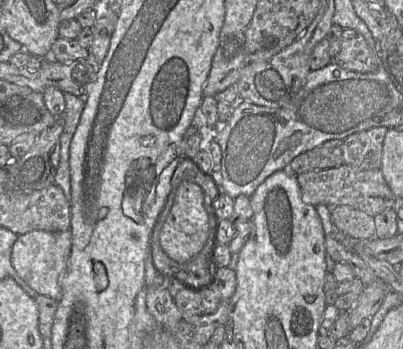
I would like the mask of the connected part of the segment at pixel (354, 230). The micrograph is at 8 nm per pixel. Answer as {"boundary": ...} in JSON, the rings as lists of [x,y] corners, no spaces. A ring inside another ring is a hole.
{"boundary":[[[351,206],[333,207],[331,220],[335,228],[345,236],[357,239],[371,239],[375,236],[374,218]]]}

